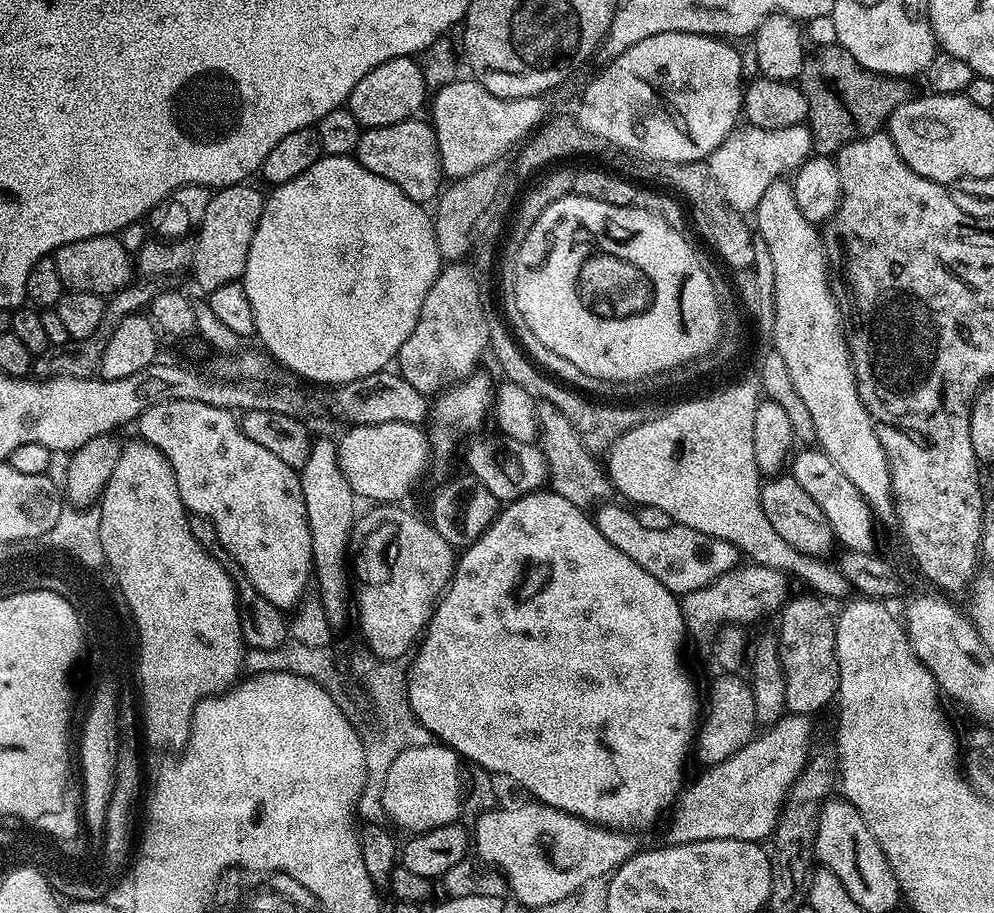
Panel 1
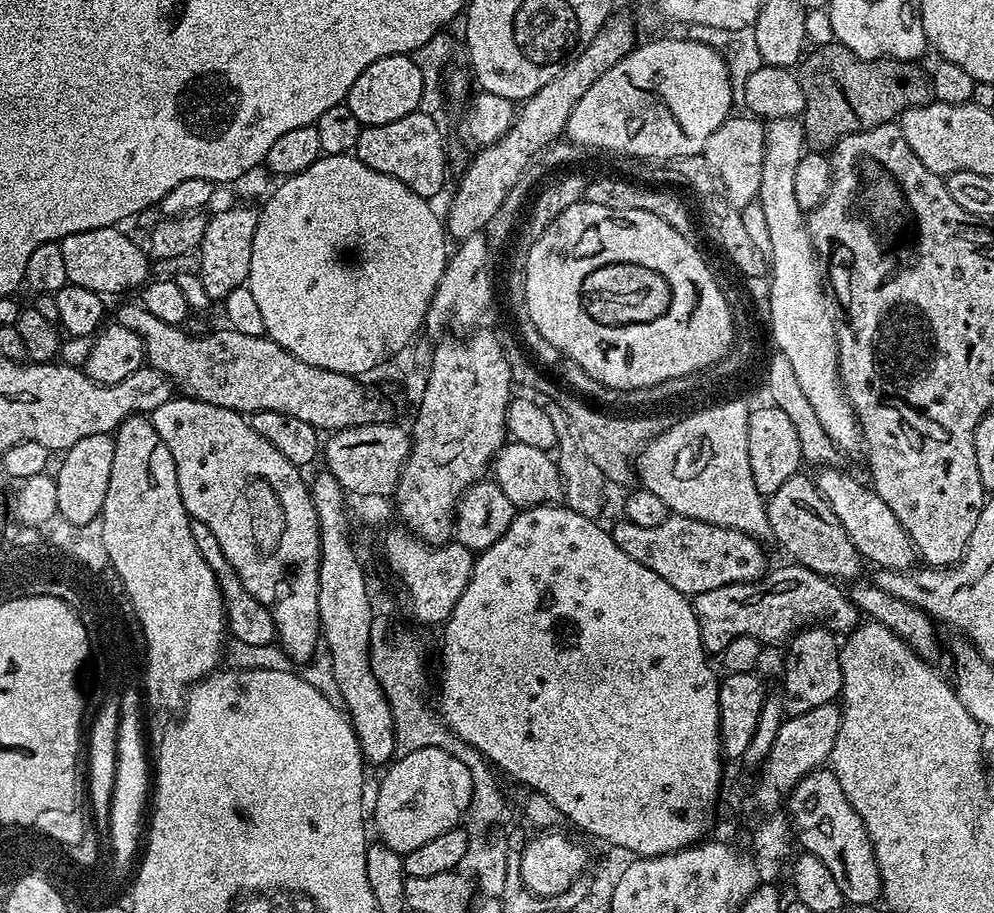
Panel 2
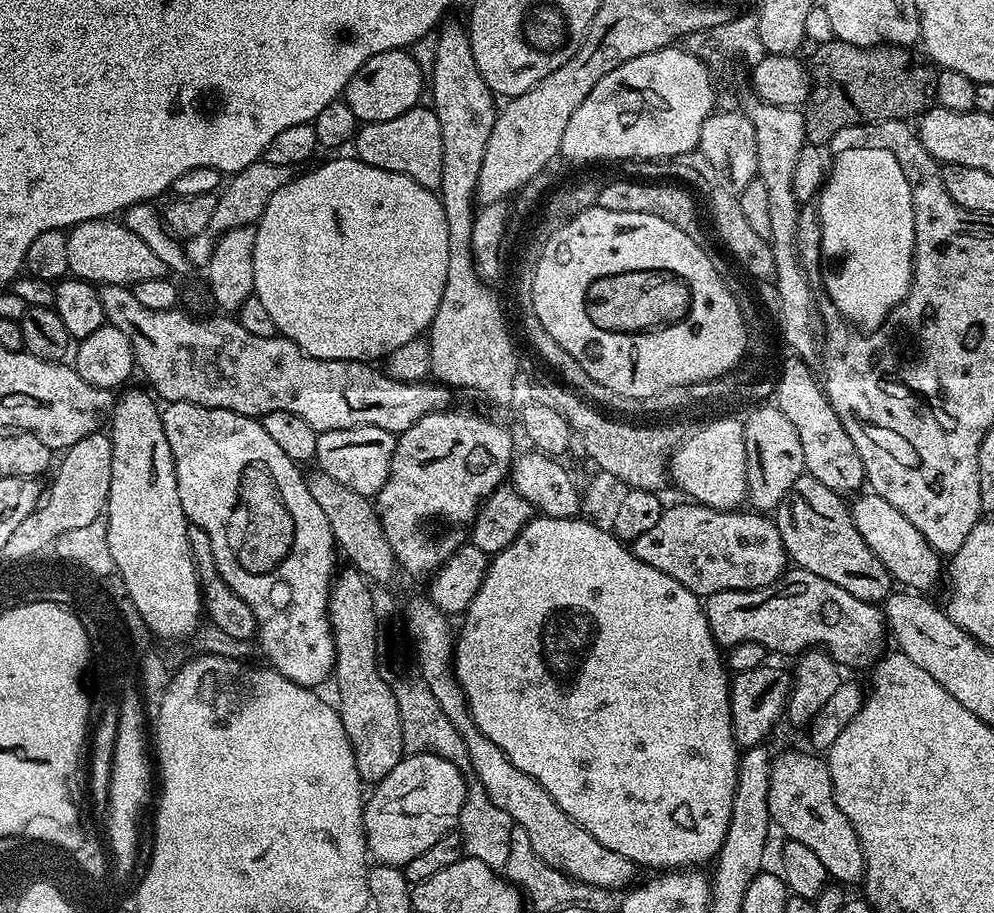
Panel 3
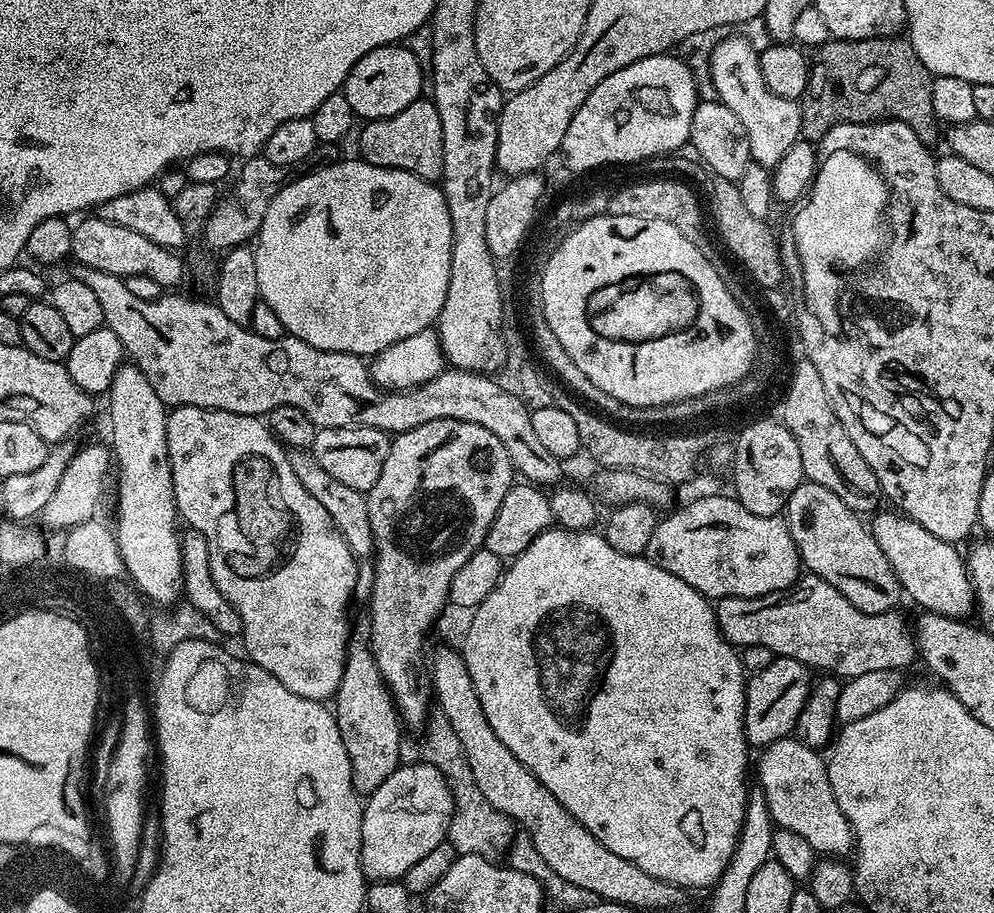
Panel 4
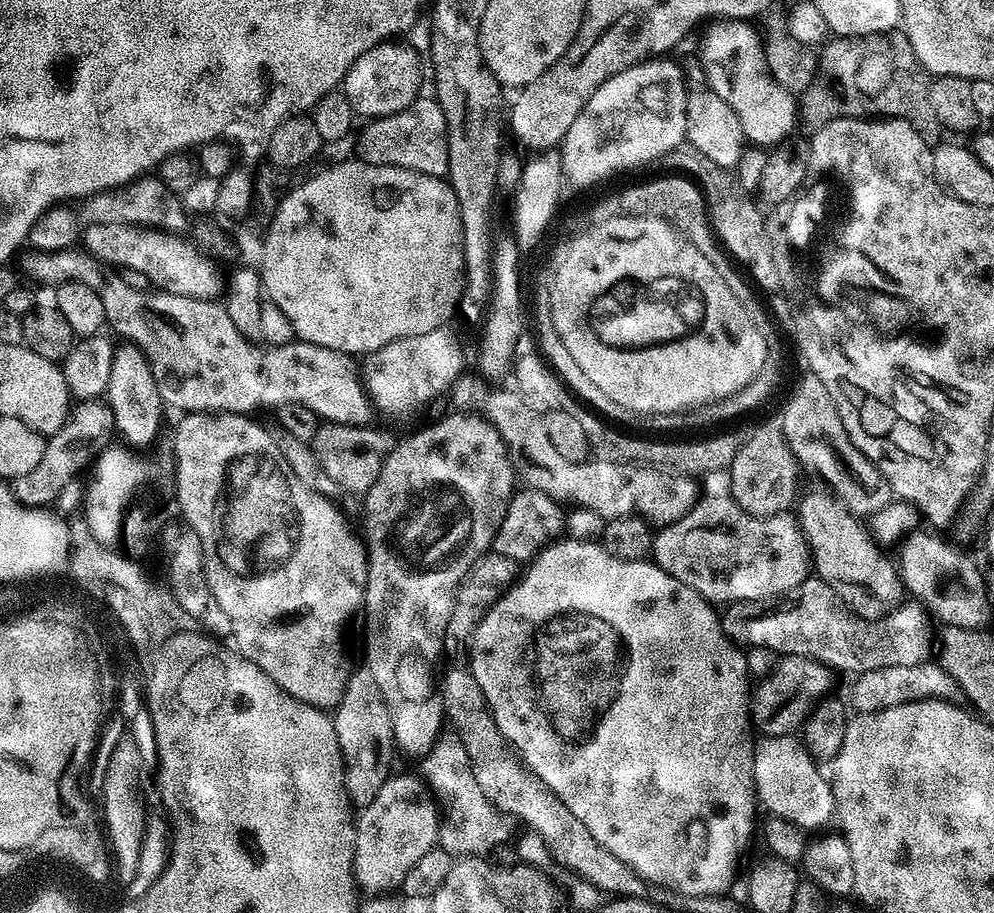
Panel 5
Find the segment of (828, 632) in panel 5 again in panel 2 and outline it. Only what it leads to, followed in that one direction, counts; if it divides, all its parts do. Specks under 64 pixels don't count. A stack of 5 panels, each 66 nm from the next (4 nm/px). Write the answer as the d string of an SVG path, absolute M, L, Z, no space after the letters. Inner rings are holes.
M787 563L765 571L759 580L718 586L718 590L691 597L705 652L719 654L734 638L743 636L754 638L761 646L783 645L799 630L812 625L823 626L833 634L847 634L856 627L858 609L839 583L798 563Z

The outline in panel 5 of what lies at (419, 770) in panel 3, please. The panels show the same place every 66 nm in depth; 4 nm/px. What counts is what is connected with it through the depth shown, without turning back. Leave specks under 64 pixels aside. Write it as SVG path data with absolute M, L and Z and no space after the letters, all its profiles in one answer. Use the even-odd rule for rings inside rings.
M393 774L388 777L382 790L374 794L374 802L359 809L354 820L356 837L352 875L361 893L395 893L403 885L406 873L414 867L414 862L437 847L442 825L436 817L435 802L423 779Z

